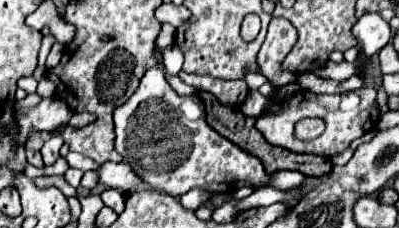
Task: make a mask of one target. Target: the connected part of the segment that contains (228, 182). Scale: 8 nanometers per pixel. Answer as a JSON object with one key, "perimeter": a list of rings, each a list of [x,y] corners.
{"perimeter":[[[154,66],[144,72],[140,86],[128,102],[114,110],[116,150],[124,156],[124,160],[130,160],[132,170],[146,184],[172,196],[180,196],[196,186],[212,194],[234,192],[242,186],[270,186],[272,174],[264,170],[260,158],[254,158],[246,150],[216,134],[204,118],[188,120],[180,110],[182,102],[184,96],[176,96],[164,78],[164,72]]]}

